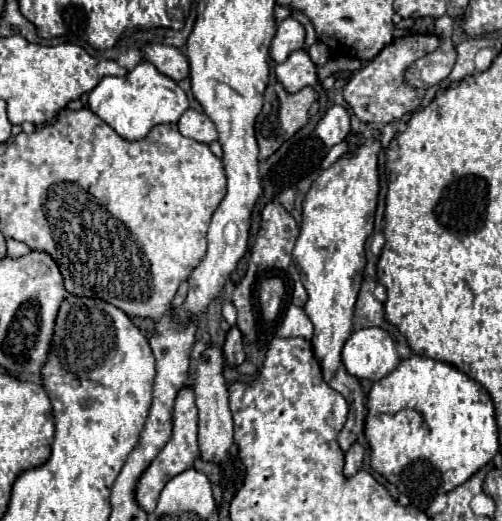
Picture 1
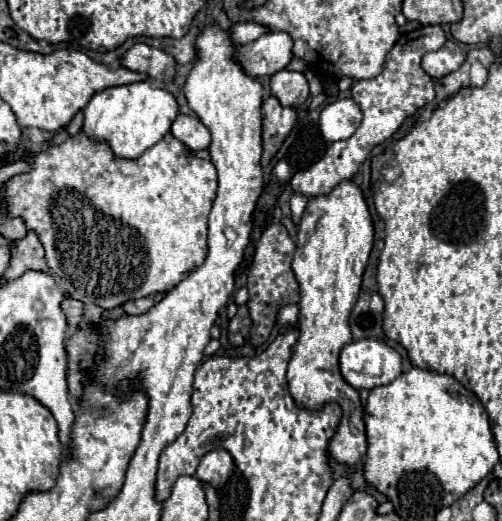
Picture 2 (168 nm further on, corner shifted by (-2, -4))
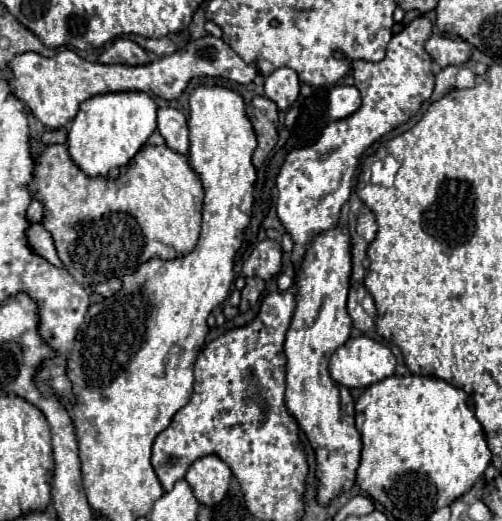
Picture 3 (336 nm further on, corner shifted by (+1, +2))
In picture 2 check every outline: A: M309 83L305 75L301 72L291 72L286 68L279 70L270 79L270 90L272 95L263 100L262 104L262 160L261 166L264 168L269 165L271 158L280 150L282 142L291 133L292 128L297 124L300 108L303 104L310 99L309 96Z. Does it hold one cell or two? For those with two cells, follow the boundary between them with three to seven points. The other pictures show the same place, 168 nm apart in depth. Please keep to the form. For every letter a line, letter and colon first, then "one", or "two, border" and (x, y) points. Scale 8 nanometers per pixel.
A: two, border (272, 94), (282, 105), (297, 109)

